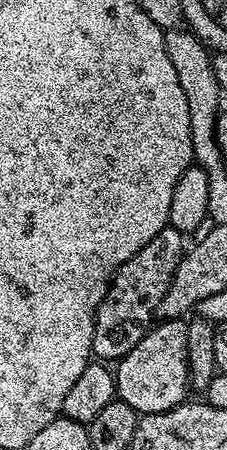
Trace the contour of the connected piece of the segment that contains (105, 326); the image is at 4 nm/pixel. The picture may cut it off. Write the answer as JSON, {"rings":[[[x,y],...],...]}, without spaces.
{"rings":[[[166,226],[126,265],[122,265],[112,277],[108,285],[108,291],[102,297],[102,301],[96,310],[94,321],[94,337],[92,338],[92,354],[100,361],[119,361],[124,358],[154,323],[154,316],[162,297],[170,289],[170,281],[178,269],[181,258],[186,250],[185,236],[178,229]]]}

